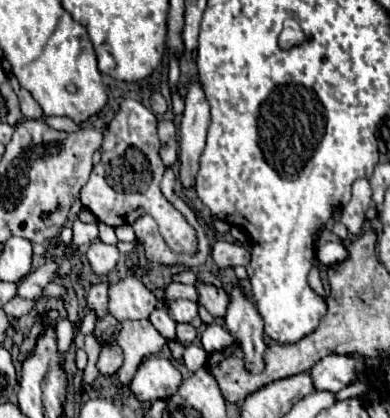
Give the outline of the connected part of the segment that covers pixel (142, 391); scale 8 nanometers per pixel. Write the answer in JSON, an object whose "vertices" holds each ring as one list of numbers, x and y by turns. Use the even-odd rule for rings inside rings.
{"vertices":[[147,356,131,380,129,388,141,402,153,400,167,400,177,392,181,384,181,372,161,356]]}

